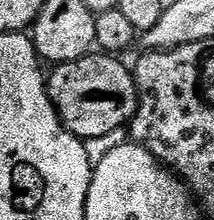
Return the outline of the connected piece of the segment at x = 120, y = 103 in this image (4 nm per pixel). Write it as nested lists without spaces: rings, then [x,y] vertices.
[[[93,53],[82,57],[78,61],[62,63],[51,68],[47,76],[48,95],[52,104],[56,106],[60,120],[64,122],[64,128],[74,137],[85,141],[104,141],[107,135],[115,133],[119,127],[127,128],[136,116],[136,106],[140,104],[138,89],[136,88],[136,76],[117,56],[103,53]]]

